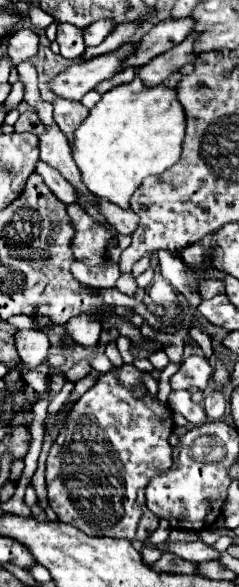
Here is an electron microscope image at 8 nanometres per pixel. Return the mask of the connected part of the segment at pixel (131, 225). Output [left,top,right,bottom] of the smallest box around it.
[94,198,138,234]

